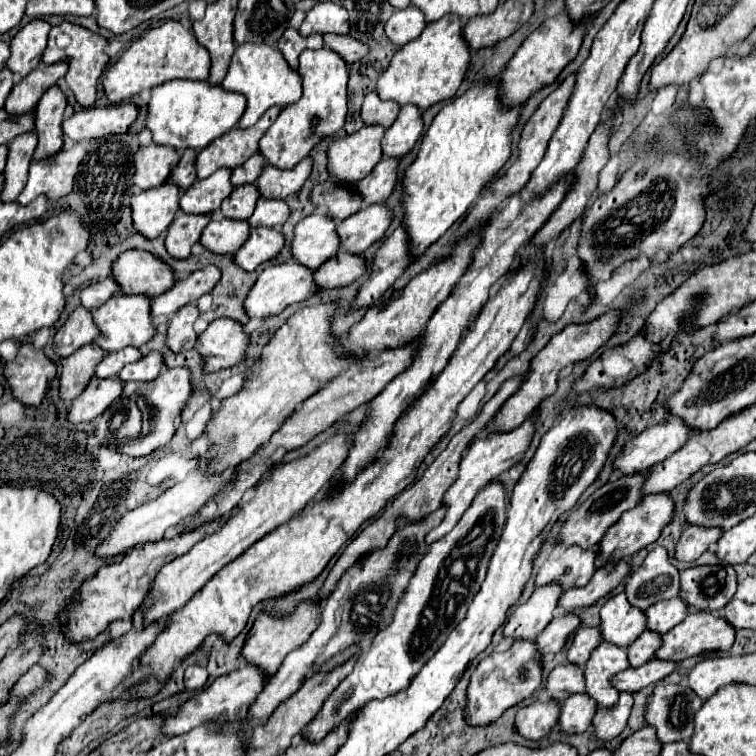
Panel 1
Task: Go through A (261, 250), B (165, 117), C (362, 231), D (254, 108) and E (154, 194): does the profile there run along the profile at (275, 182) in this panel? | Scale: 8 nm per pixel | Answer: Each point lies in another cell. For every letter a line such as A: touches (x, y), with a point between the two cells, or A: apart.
A: apart
B: apart
C: apart
D: apart
E: apart

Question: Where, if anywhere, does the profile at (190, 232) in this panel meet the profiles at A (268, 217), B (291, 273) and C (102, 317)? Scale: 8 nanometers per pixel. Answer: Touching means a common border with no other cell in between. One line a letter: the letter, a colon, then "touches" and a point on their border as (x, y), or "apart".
A: apart
B: apart
C: apart

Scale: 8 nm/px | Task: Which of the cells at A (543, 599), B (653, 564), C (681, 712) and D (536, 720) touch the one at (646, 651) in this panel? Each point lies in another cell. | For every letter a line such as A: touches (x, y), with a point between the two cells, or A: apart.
A: apart
B: apart
C: apart
D: apart

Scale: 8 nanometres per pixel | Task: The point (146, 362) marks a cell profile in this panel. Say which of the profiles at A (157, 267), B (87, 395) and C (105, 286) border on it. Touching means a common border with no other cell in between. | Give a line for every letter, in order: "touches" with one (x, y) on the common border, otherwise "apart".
A: apart
B: touches (120, 379)
C: apart

